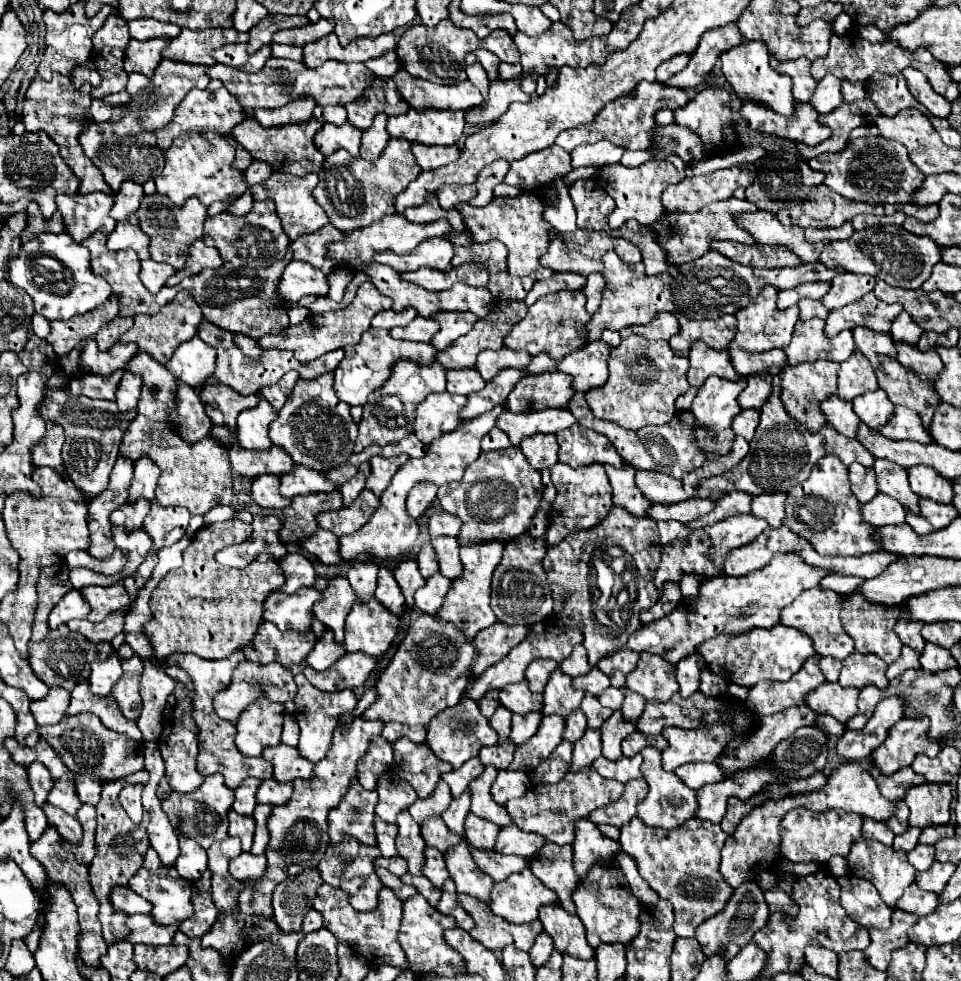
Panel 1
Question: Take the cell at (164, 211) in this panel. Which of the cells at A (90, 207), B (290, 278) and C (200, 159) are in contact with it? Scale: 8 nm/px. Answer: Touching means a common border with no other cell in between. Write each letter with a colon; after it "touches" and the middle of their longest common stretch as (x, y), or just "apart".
A: apart
B: apart
C: touches (184, 202)

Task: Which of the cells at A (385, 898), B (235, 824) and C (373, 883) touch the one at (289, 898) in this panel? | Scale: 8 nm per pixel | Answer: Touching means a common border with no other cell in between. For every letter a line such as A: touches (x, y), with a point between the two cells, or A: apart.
A: touches (315, 895)
B: apart
C: touches (320, 874)

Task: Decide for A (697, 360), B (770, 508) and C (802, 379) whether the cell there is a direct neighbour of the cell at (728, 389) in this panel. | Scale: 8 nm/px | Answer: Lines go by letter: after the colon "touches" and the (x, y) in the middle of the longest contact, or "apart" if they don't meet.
A: touches (720, 377)
B: apart
C: apart

